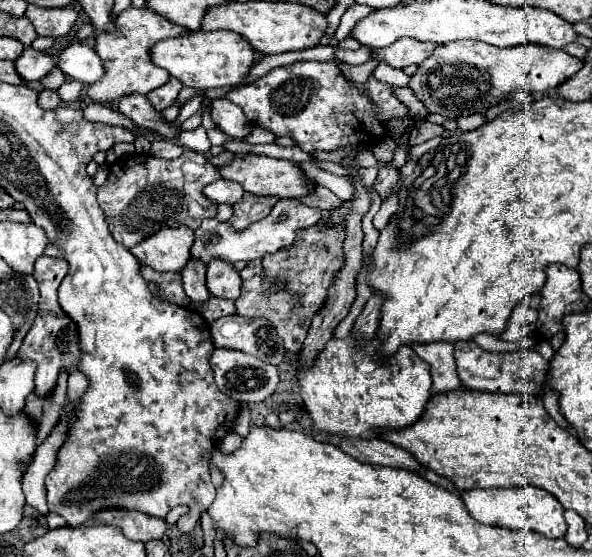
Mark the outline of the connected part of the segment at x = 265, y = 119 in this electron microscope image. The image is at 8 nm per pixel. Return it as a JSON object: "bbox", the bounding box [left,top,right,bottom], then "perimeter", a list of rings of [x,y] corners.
{"bbox":[224,58,410,154],"perimeter":[[[336,58],[330,62],[294,62],[274,68],[252,84],[232,88],[224,98],[240,106],[248,122],[276,136],[290,136],[308,154],[312,150],[332,152],[348,146],[378,144],[390,136],[388,126],[392,122],[410,118],[408,108],[394,96],[390,84],[370,76],[366,86],[360,88],[342,74]]]}

